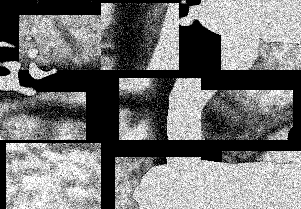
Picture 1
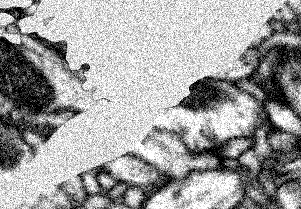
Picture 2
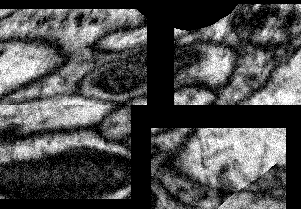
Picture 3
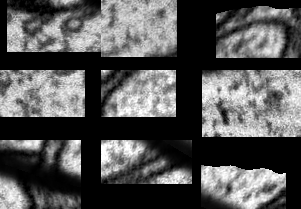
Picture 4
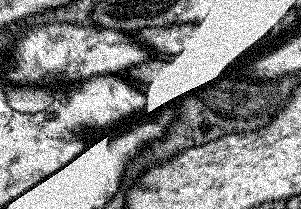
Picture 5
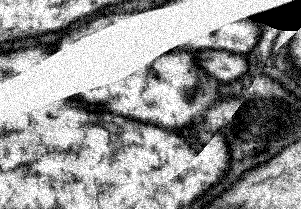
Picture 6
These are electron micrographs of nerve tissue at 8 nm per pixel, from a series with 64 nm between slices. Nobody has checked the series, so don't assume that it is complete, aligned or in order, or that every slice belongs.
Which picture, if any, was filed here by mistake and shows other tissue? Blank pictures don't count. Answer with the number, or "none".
2

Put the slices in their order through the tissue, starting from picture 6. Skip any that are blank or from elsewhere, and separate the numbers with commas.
6, 4, 1, 5, 3

